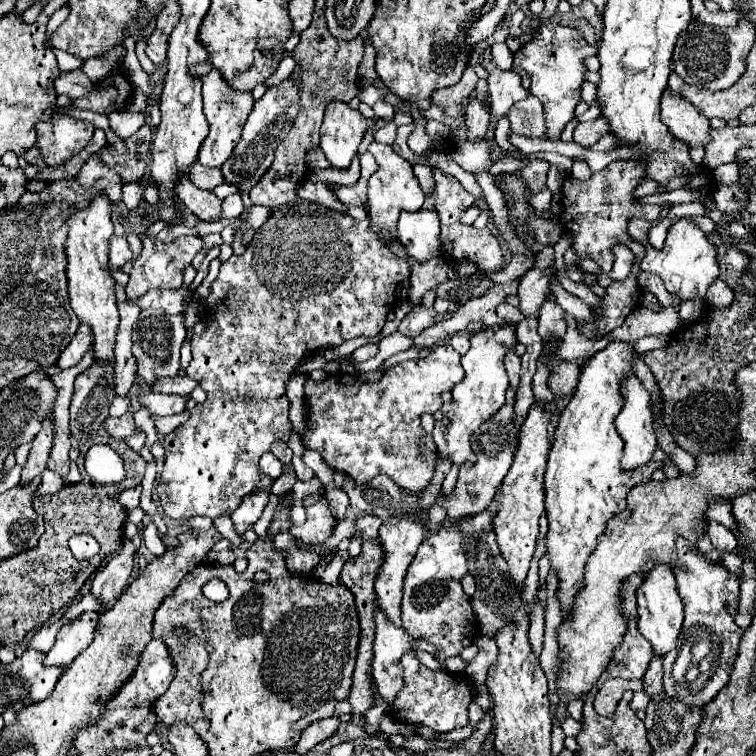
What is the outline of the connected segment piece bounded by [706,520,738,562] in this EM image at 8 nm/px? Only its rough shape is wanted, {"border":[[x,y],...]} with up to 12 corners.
{"border":[[710,520],[706,532],[714,546],[706,552],[712,562],[734,552],[738,544],[728,528]]}

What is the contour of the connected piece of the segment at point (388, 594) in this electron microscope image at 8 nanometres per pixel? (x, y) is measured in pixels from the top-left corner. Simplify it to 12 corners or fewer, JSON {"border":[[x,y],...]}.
{"border":[[416,512],[390,518],[378,540],[386,562],[376,594],[388,620],[402,628],[406,570],[424,540]]}

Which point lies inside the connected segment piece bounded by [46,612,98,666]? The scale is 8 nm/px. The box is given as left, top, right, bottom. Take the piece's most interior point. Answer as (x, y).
(74, 637)

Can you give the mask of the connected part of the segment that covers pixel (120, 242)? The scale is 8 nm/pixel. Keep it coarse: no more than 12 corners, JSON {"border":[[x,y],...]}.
{"border":[[124,236],[110,238],[110,264],[122,268],[132,258]]}

